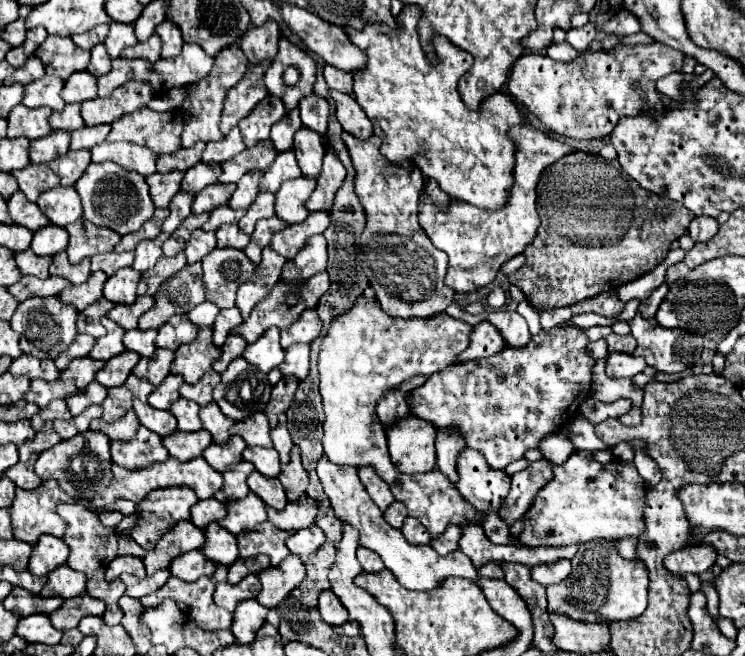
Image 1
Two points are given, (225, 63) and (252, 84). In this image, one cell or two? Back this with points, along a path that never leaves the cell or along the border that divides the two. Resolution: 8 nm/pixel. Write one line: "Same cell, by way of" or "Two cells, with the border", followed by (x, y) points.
Two cells, with the border (225, 135), (220, 130), (219, 123), (228, 90), (244, 79), (244, 74), (247, 74), (249, 65)

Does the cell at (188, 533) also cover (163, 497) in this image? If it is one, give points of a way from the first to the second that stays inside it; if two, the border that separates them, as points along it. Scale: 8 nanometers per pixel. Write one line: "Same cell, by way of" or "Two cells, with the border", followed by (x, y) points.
Two cells, with the border (148, 550), (151, 550), (162, 536), (171, 532), (172, 528), (176, 527), (176, 524), (190, 521)

